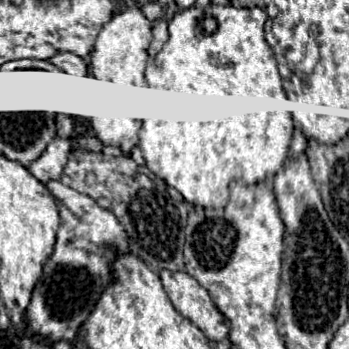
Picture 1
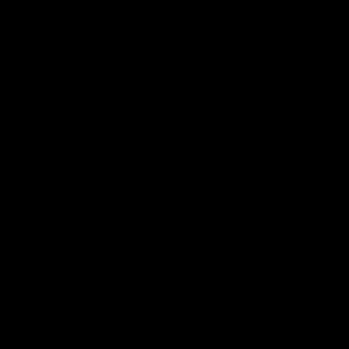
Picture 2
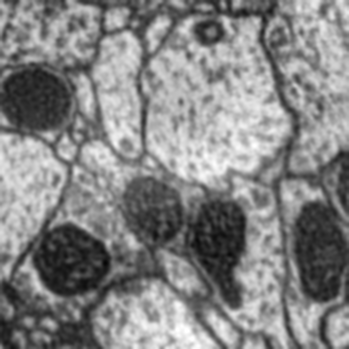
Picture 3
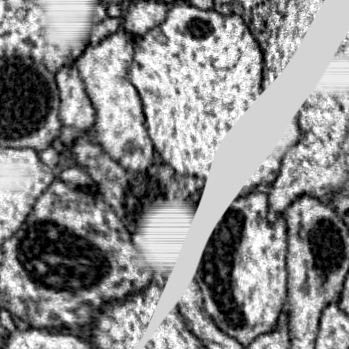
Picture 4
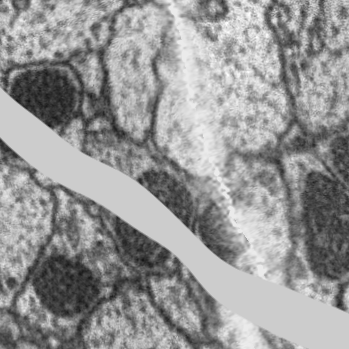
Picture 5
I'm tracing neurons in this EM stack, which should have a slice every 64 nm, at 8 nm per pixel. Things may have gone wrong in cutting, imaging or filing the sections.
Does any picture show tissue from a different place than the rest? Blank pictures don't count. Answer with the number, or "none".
none

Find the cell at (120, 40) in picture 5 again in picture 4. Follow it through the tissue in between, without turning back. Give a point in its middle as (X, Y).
(122, 126)

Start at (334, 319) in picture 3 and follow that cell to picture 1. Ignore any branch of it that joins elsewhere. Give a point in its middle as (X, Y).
(346, 343)

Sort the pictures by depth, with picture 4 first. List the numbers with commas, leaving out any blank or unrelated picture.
4, 3, 5, 1

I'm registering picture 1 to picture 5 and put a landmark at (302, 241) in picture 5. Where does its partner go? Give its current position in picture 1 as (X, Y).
(287, 287)

